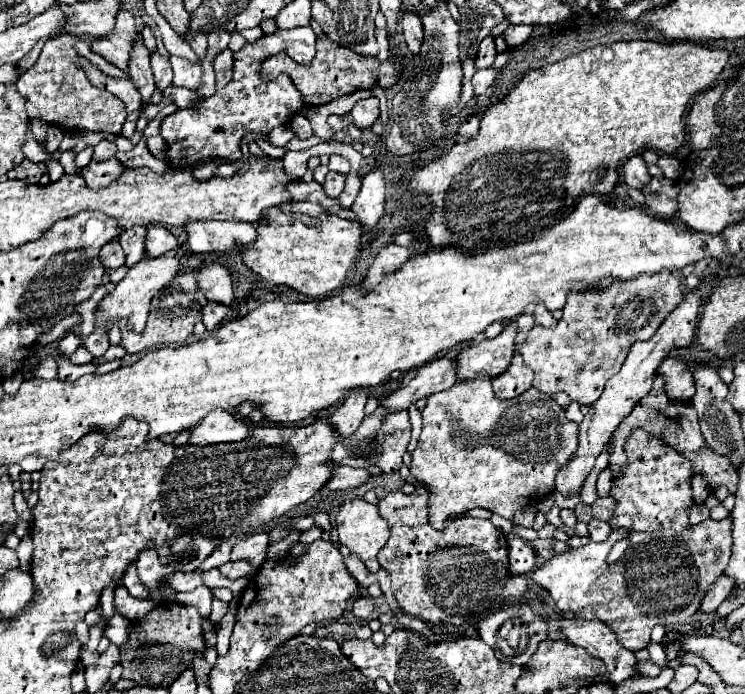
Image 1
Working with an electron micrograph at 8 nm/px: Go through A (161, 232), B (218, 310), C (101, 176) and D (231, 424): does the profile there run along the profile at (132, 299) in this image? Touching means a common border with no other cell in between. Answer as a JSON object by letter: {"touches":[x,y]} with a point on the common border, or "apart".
{"A":{"touches":[163,254]},"B":"apart","C":"apart","D":"apart"}

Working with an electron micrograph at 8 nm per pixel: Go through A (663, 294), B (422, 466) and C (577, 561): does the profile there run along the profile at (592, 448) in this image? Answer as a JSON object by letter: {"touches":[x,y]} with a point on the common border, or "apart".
{"A":{"touches":[631,347]},"B":{"touches":[568,458]},"C":"apart"}

